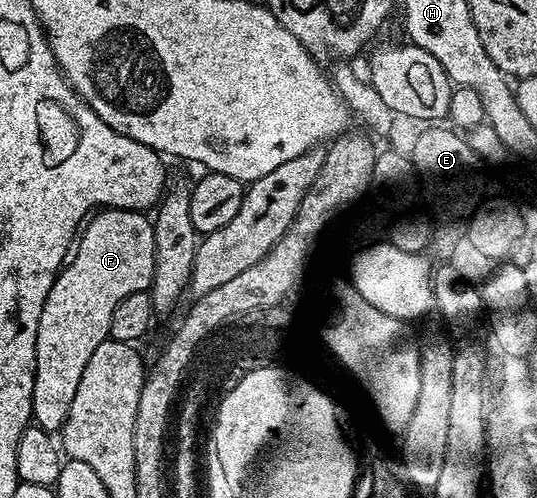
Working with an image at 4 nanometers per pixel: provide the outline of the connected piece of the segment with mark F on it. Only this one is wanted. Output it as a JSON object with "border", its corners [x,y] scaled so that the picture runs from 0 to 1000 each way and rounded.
{"border":[[[203,416],[179,422],[160,442],[138,490],[128,526],[102,554],[102,570],[91,580],[84,620],[76,620],[76,645],[69,653],[65,755],[58,807],[63,855],[97,869],[115,859],[128,829],[128,813],[136,813],[143,773],[151,773],[151,749],[158,749],[158,733],[166,733],[166,717],[173,717],[181,693],[188,693],[207,671],[210,620],[218,620],[218,612],[233,604],[240,588],[279,586],[285,548],[287,452],[268,426],[229,424],[223,416]]]}

